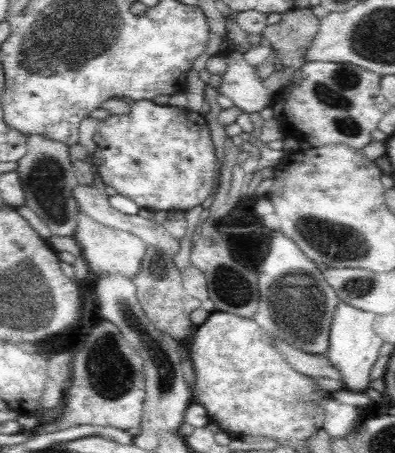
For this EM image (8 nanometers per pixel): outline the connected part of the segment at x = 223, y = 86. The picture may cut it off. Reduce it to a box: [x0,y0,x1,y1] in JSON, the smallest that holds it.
[217,51,269,114]

